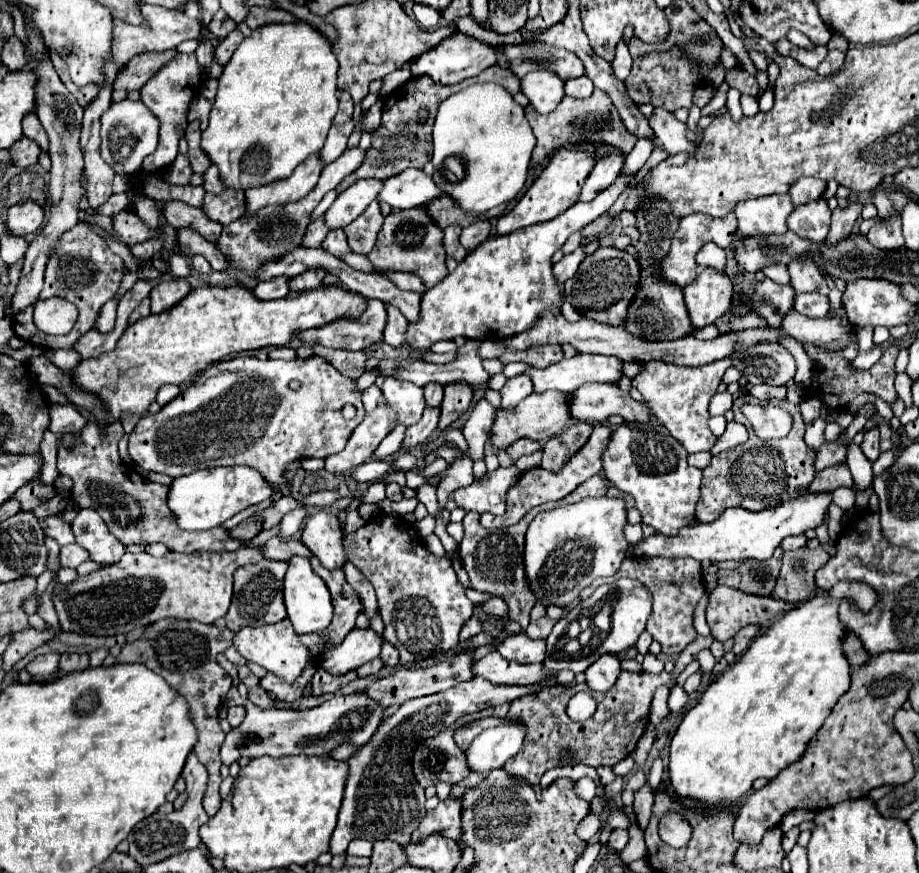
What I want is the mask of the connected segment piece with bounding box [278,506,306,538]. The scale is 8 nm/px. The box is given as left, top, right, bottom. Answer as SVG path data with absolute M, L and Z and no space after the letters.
M304 506L288 512L288 514L284 516L282 524L280 524L282 530L280 530L278 536L280 536L280 538L292 538L292 536L300 530L300 524L302 524L304 518L306 518L306 508L304 508Z

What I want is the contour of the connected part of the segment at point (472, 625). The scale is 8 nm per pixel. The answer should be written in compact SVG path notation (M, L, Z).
M474 614L474 616L470 616L470 618L464 622L462 632L460 632L460 638L470 638L470 636L474 636L474 634L478 634L478 632L482 632L482 622L480 622L480 618Z

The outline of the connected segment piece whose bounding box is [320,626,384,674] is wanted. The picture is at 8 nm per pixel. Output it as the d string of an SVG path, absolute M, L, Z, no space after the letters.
M370 626L368 628L354 628L344 642L340 642L336 648L330 648L322 654L320 666L328 668L332 674L344 674L350 672L364 662L374 660L380 656L380 648L384 644L384 638L376 634Z

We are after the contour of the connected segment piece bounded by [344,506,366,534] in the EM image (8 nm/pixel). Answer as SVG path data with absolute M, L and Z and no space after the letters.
M354 506L354 508L350 508L350 510L348 510L348 524L346 524L344 532L346 532L346 534L350 534L350 532L354 532L356 528L360 528L360 526L364 526L364 524L366 524L366 520L360 516L358 506Z

